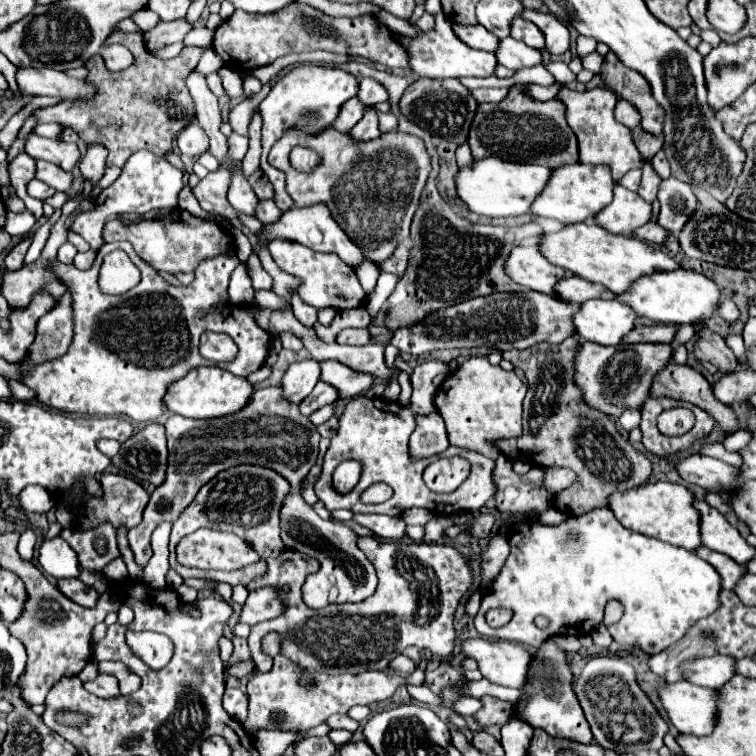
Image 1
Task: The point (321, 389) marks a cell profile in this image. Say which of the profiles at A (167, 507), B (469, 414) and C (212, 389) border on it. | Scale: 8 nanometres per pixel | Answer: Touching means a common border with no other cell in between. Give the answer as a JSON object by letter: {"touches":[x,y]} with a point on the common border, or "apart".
{"A":{"touches":[301,412]},"B":"apart","C":"apart"}

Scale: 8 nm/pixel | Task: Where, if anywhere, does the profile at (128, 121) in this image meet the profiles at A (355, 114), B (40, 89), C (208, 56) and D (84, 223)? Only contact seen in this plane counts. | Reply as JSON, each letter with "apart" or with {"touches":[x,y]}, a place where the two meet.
{"A":"apart","B":{"touches":[87,97]},"C":{"touches":[199,59]},"D":{"touches":[144,149]}}

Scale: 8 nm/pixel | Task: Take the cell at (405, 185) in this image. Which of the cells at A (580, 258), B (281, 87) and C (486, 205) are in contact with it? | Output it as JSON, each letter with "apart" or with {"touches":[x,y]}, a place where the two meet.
{"A":"apart","B":{"touches":[281,169]},"C":"apart"}

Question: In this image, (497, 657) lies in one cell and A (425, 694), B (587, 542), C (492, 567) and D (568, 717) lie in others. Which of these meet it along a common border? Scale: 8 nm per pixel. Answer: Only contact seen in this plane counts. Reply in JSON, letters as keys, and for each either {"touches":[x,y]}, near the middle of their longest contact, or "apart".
{"A":"apart","B":{"touches":[508,640]},"C":"apart","D":{"touches":[528,670]}}

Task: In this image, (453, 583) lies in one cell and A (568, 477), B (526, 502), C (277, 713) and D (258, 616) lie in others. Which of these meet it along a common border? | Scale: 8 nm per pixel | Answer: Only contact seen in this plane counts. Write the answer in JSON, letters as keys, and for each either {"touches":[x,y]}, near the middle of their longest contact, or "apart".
{"A":"apart","B":"apart","C":{"touches":[348,672]},"D":{"touches":[276,616]}}

